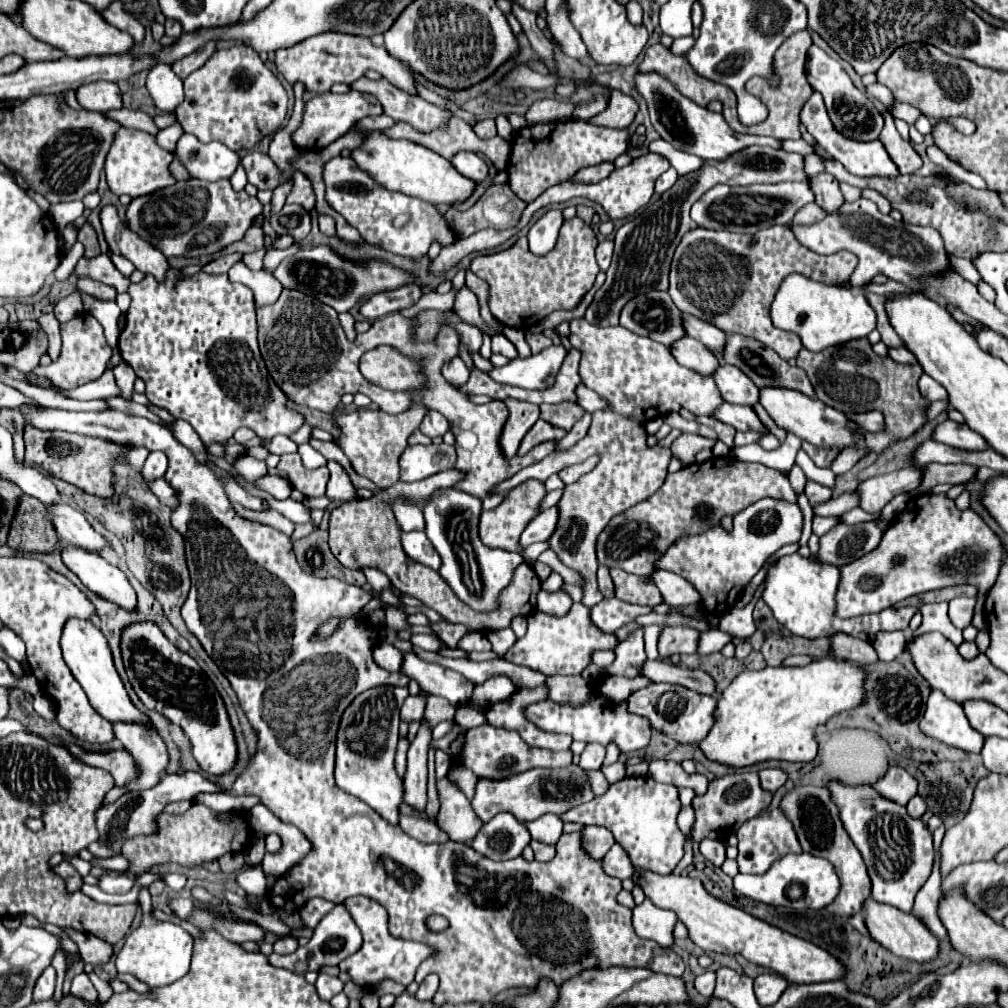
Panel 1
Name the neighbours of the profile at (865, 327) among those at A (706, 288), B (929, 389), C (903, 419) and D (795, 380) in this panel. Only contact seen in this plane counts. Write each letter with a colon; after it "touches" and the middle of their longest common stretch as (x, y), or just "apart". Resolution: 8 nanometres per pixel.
A: touches (777, 291)
B: apart
C: touches (833, 345)
D: apart

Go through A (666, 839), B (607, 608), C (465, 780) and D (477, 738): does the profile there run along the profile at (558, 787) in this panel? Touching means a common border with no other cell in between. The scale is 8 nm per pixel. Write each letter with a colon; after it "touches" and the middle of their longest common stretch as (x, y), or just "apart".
A: touches (577, 805)
B: apart
C: touches (475, 790)
D: touches (523, 772)

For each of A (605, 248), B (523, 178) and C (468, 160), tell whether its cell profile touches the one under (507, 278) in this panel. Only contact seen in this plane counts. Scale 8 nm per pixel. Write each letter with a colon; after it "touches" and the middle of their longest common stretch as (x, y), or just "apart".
A: touches (595, 257)
B: apart
C: apart

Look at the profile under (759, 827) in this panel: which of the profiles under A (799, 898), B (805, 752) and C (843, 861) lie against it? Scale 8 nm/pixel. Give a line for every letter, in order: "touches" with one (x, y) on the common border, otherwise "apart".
A: touches (771, 865)
B: apart
C: touches (793, 827)

